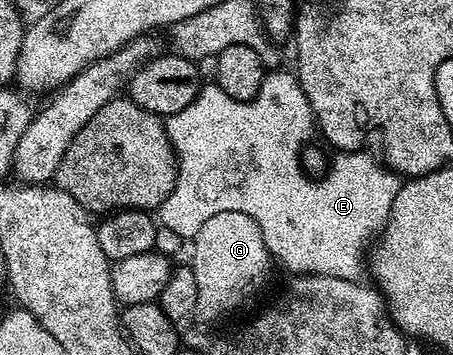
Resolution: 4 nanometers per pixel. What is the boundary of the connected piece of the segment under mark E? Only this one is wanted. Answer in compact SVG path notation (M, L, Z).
M269 71L264 77L258 94L249 100L235 100L234 98L230 98L230 94L223 92L214 82L205 83L201 87L199 94L194 98L194 102L190 102L190 106L186 106L186 110L178 110L178 114L167 117L166 127L168 137L172 143L172 147L176 149L176 181L174 182L174 190L170 190L170 198L166 198L166 202L160 204L158 209L159 223L163 227L165 224L174 235L185 238L185 240L190 240L198 234L198 230L202 226L202 222L206 222L206 218L214 218L214 214L222 214L226 210L241 212L250 218L254 218L254 222L258 222L258 230L262 230L262 238L266 242L266 250L271 254L273 261L279 267L281 264L286 271L296 272L292 274L299 274L300 276L329 276L330 278L359 281L363 277L360 275L363 272L365 275L366 272L366 253L369 251L368 243L375 236L377 239L384 229L388 227L388 216L392 213L392 203L400 189L402 183L401 177L393 172L387 164L377 159L377 157L376 161L368 153L368 150L357 150L354 152L341 151L336 156L333 155L331 157L328 171L323 176L319 178L309 176L305 165L302 163L302 153L305 151L304 143L311 138L312 132L314 136L312 107L302 90L299 76L296 75L295 71L286 71Z

